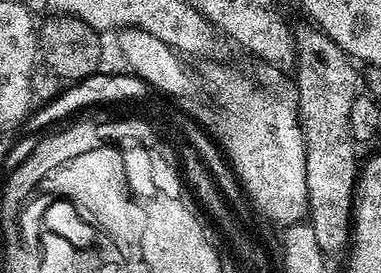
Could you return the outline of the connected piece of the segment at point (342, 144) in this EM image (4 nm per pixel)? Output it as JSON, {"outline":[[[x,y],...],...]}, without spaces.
{"outline":[[[315,26],[296,27],[296,83],[294,91],[298,96],[298,110],[301,114],[303,126],[306,128],[306,142],[308,153],[306,157],[306,189],[308,190],[308,214],[314,237],[324,251],[325,256],[341,253],[347,248],[350,241],[350,224],[352,209],[356,193],[356,180],[358,178],[358,159],[356,163],[356,150],[358,144],[350,133],[350,109],[354,101],[362,93],[362,71],[354,62],[351,55],[347,55],[332,38],[317,29]]]}

